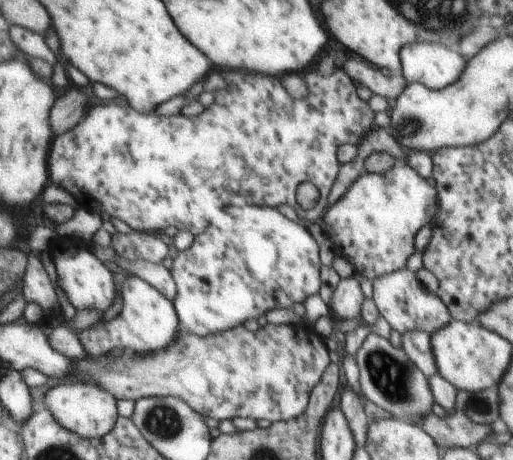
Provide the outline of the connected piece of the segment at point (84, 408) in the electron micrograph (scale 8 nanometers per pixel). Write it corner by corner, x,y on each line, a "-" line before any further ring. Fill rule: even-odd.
73,383
59,385
48,392
44,406
56,416
56,419
70,431
81,438
99,438
107,434
116,424
115,396
97,385

